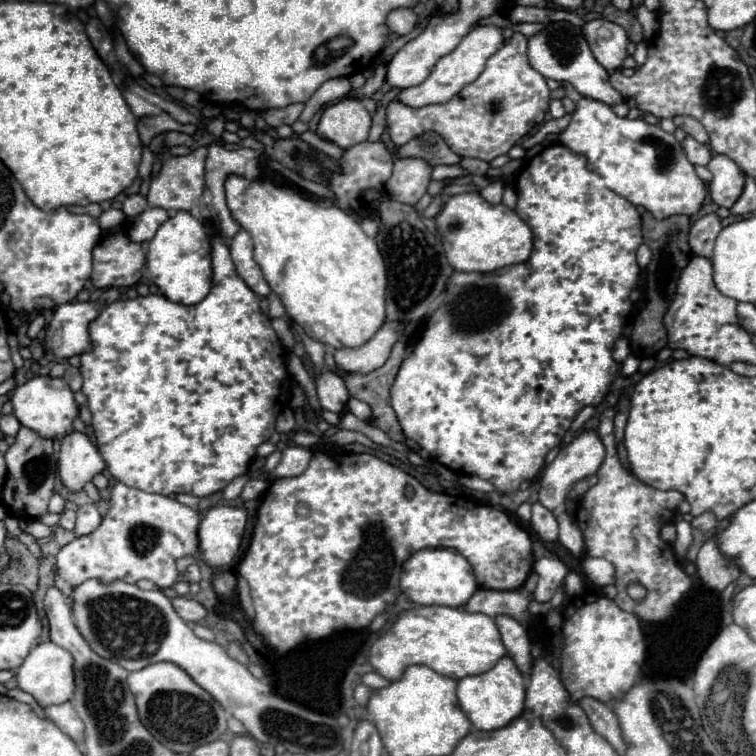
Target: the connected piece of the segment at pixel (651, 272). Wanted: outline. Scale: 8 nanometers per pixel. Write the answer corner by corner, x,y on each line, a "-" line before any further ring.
648,212
642,216
642,236
644,244
652,250
652,262
646,268
646,302
634,320
634,330
630,336
630,348
636,358
650,358
666,346
666,328
662,318
676,292
678,274
692,258
688,246
688,230
690,230
688,216
670,216
666,220
654,220

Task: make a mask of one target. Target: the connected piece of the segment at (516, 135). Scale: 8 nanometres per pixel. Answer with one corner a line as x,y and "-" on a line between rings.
516,32
494,56
488,58
478,80
464,86
460,96
454,96
448,104
430,104
416,110
396,100
390,102
386,114
392,142
402,146
416,136
434,130
464,158
492,162
496,156
506,154
522,136
544,122
550,104
550,88
546,86
546,78
530,68
526,44
526,38

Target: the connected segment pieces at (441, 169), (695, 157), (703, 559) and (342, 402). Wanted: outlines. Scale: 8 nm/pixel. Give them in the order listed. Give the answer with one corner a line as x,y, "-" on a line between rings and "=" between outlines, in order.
454,164
454,166
436,166
432,170
432,180
454,180
454,178
460,178
460,176
466,176
466,174
468,172
458,164
=
686,136
686,140
682,142
682,146
684,146
684,152
686,152
688,160
690,160
694,166
706,166
706,164
710,162
710,158
712,158
712,152
708,150
708,146
696,142
696,140
690,138
690,136
=
714,538
706,540
704,546
698,552
698,576
704,582
704,586
722,592
730,582
734,582
740,576
740,570
734,566
728,566
726,560
720,556
=
322,372
316,380
316,390
318,390
318,400
320,400
320,406
324,410
330,410
330,412
344,412
350,396
348,396
348,390
346,390
346,384
344,380
334,374
334,372

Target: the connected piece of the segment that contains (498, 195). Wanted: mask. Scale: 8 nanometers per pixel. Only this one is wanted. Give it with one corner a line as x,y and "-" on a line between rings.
492,180
486,188
480,190
480,196
484,200
488,200
490,204
500,204
502,202
502,192
504,192
504,184
500,180

